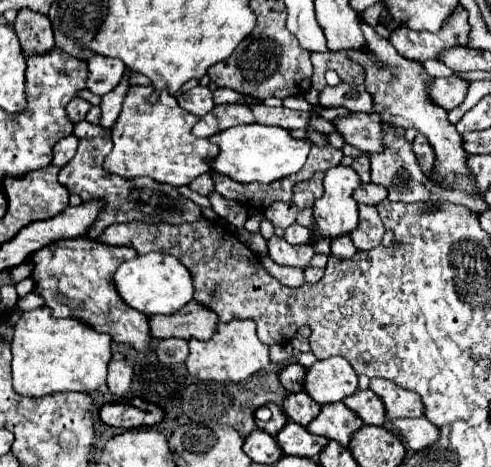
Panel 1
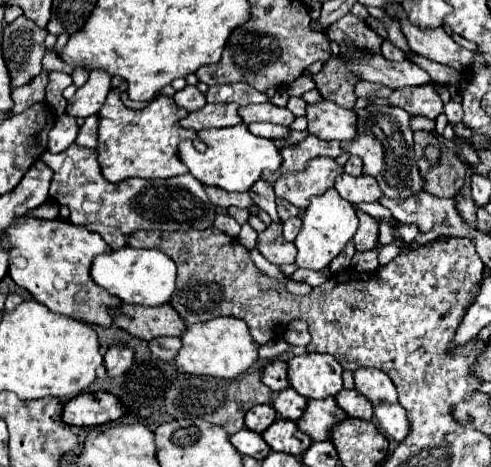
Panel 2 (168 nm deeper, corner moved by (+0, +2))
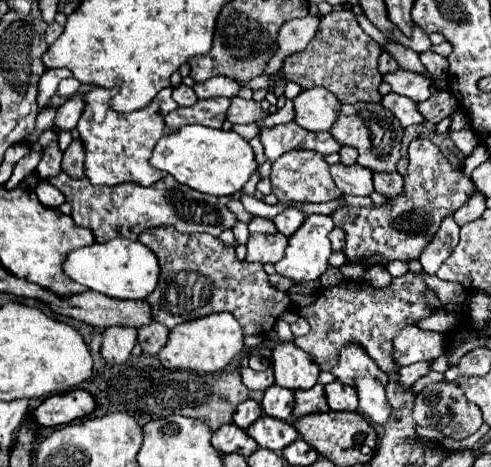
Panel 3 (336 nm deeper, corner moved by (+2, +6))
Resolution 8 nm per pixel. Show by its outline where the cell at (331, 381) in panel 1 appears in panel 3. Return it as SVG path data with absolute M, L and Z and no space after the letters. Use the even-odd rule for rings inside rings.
M279 342L271 350L271 364L275 374L275 384L295 390L311 388L317 384L319 366L311 360L307 352L297 348L293 342Z

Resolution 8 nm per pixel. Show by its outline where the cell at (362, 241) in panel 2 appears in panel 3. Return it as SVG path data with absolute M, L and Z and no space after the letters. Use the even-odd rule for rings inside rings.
M421 138L409 144L409 168L403 180L403 196L407 198L395 198L387 200L385 206L367 206L357 210L353 210L353 206L345 206L331 214L335 226L345 230L343 254L351 264L367 264L375 254L381 256L383 262L417 260L439 232L441 220L459 210L475 192L471 178L467 178L463 170L453 168L433 142ZM401 210L405 216L405 232L401 230Z

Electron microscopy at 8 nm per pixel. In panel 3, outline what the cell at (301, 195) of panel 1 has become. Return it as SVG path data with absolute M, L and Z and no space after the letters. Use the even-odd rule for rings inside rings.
M291 150L279 156L279 160L273 162L271 186L279 202L329 202L341 196L329 174L329 164L313 150Z

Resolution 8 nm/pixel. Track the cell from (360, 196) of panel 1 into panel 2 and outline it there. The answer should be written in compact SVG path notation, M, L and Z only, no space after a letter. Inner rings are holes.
M341 174L335 182L335 188L341 194L341 198L345 198L351 204L377 202L383 196L377 180L373 180L369 176L357 176L355 178L349 174Z

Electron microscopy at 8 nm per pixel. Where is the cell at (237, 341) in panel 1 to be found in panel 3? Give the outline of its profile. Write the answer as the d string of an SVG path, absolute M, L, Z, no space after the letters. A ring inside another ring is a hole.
M221 312L221 314L211 314L211 316L203 316L199 320L189 320L187 324L179 324L169 332L167 344L161 348L159 352L159 362L165 368L177 368L177 370L195 370L195 372L219 372L223 370L239 352L243 350L243 328L239 326L239 322L235 320L235 316L231 316L229 312Z

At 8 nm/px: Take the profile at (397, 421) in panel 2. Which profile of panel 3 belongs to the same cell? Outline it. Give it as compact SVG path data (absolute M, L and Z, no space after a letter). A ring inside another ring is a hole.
M359 378L355 380L359 412L367 416L373 424L385 424L391 414L391 406L385 396L385 386L375 378Z

